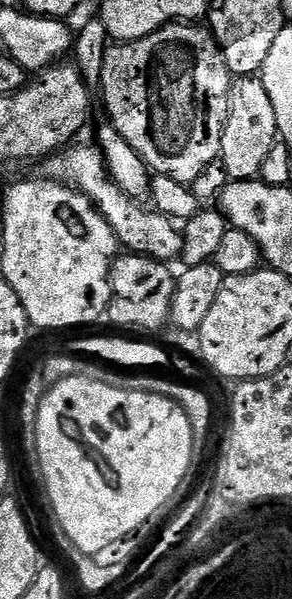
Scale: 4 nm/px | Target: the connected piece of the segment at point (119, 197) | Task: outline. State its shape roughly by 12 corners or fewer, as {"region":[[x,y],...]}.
{"region":[[97,145],[45,159],[108,220],[127,251],[169,263],[182,252],[173,221],[123,192]]}

